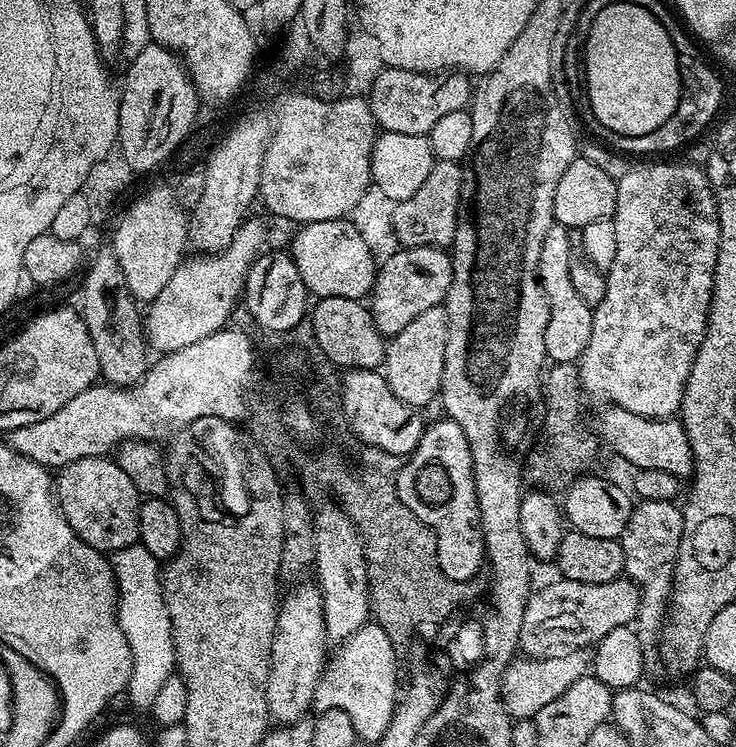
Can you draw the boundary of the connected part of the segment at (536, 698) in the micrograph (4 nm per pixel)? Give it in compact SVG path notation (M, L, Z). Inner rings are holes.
M568 650L554 656L513 659L505 668L500 683L500 697L508 715L518 720L534 718L542 706L554 702L558 694L566 694L566 690L570 690L578 678L589 675L591 663L592 652L588 650Z

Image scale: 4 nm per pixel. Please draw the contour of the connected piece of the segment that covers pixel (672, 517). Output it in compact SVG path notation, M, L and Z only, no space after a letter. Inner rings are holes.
M640 500L633 507L624 532L620 535L619 541L624 555L624 576L636 583L640 591L640 605L635 623L641 633L659 633L666 623L683 525L684 513L675 503Z

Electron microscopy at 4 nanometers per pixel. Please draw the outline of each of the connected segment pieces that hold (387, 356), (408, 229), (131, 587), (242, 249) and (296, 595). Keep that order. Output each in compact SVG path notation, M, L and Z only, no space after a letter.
M441 306L418 314L410 326L402 326L402 330L398 330L398 334L387 341L382 365L384 377L390 390L411 408L422 410L440 395L447 333L448 319L446 310Z
M437 160L430 170L430 178L422 182L422 187L405 200L395 201L392 209L393 230L397 241L403 247L430 246L451 249L454 230L458 222L458 206L464 169L454 160Z
M138 542L111 553L110 559L118 593L116 617L132 651L132 673L126 696L132 699L134 707L148 710L154 704L158 690L165 684L166 678L174 675L176 668L170 614L166 610L166 598L160 581L162 564L154 558L154 554L150 554L150 550L146 550L146 546Z
M245 219L243 224L233 236L228 248L215 254L196 254L194 258L185 259L174 270L174 278L162 286L161 292L152 299L146 308L146 343L153 353L163 354L182 350L182 346L190 346L194 342L206 338L206 334L214 334L218 329L225 327L244 295L244 283L248 277L250 266L260 255L264 244L264 224L260 220Z
M312 586L305 592L294 592L279 601L266 686L268 714L277 725L295 724L309 715L308 708L310 710L313 707L315 687L325 670L324 644L328 643L324 603L319 587Z

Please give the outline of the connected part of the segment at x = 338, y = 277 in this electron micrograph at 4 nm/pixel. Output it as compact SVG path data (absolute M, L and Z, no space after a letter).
M351 219L314 222L303 225L297 232L290 254L302 274L303 284L313 297L333 296L363 301L371 293L376 281L378 260Z

